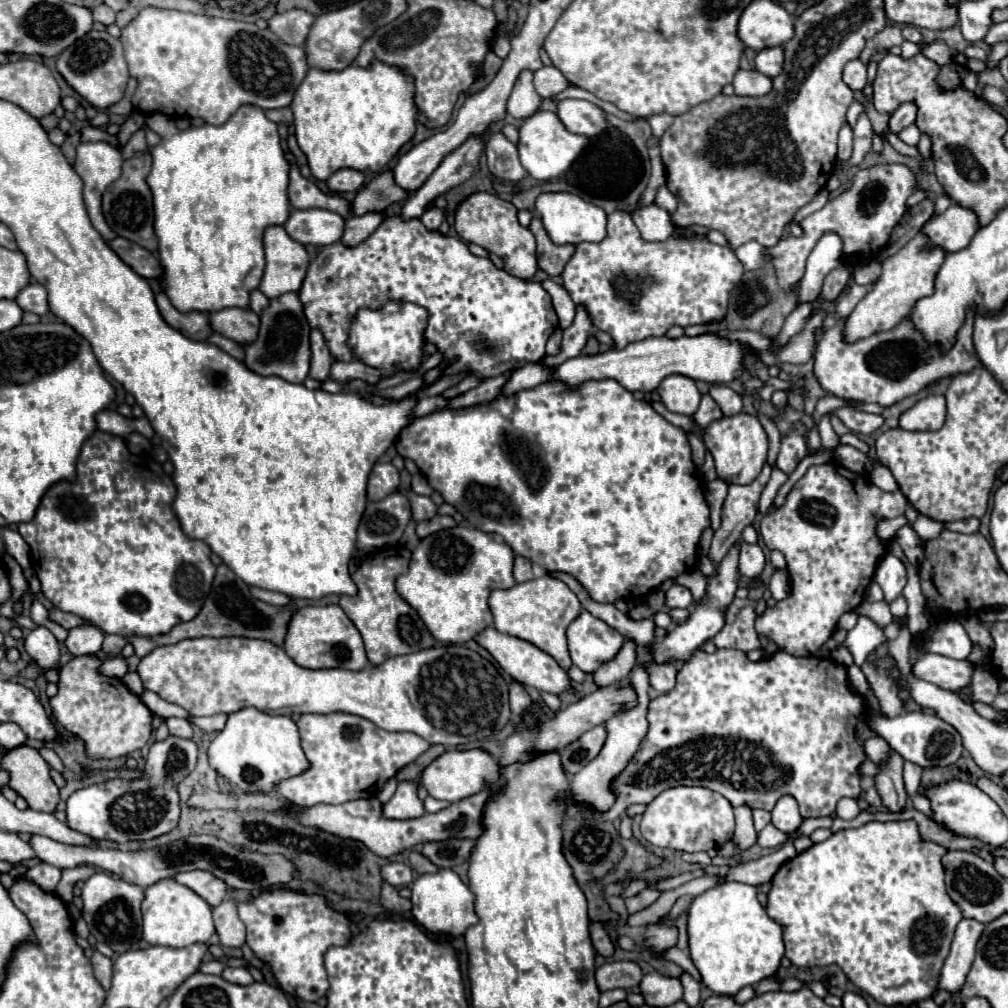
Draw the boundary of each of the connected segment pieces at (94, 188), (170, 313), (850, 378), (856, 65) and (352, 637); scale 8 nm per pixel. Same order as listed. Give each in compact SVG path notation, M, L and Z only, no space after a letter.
M99 140L99 142L83 142L77 146L77 158L75 158L75 172L81 176L83 180L83 200L85 200L85 206L87 206L87 212L89 212L89 218L91 218L91 224L99 230L99 234L105 238L105 240L113 240L117 238L117 234L107 226L103 214L101 214L101 196L105 192L105 188L117 180L117 176L121 174L121 164L123 164L123 156L121 156L121 148L105 142L105 140Z
M159 292L155 294L155 302L157 302L157 308L163 316L163 320L183 332L183 336L191 338L191 340L205 340L209 334L211 334L211 328L209 328L209 320L207 320L207 314L203 312L179 312L167 298L165 292Z
M969 308L967 318L959 328L949 352L945 352L935 342L927 342L909 316L905 316L891 330L875 332L851 344L843 340L845 320L841 320L833 328L829 328L817 344L815 376L819 384L833 396L849 398L855 402L875 402L883 408L889 408L943 378L951 378L961 372L971 372L979 366L979 358L971 340L973 318L975 308Z
M851 60L843 70L843 82L851 90L863 90L867 84L867 64L861 60Z
M337 604L307 606L295 612L283 644L287 656L303 668L345 668L363 670L367 666L365 646L355 624Z

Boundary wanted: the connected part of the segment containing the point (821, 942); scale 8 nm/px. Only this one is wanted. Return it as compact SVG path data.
M913 820L869 822L861 828L839 830L825 842L787 860L771 878L767 914L785 924L785 956L795 966L837 964L865 994L885 1006L913 1004L937 990L937 972L949 954L961 910L945 892L941 856L947 850L925 842Z

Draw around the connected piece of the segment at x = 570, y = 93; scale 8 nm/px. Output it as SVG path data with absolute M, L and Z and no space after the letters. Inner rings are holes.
M569 86L561 96L557 96L557 100L555 100L555 102L565 100L565 98L583 98L583 100L589 100L589 102L593 102L593 104L599 104L599 100L597 100L593 94L589 94L589 92L581 90L581 88L577 88L577 86Z

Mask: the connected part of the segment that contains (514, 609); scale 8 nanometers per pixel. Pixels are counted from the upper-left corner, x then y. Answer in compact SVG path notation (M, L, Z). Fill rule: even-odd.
M545 574L541 578L535 578L535 580L529 580L523 584L515 584L513 588L507 588L507 590L495 590L489 596L489 608L495 618L493 626L499 632L535 644L543 652L551 654L561 664L561 668L569 670L571 656L567 650L565 630L579 616L581 602L567 588L565 582Z

